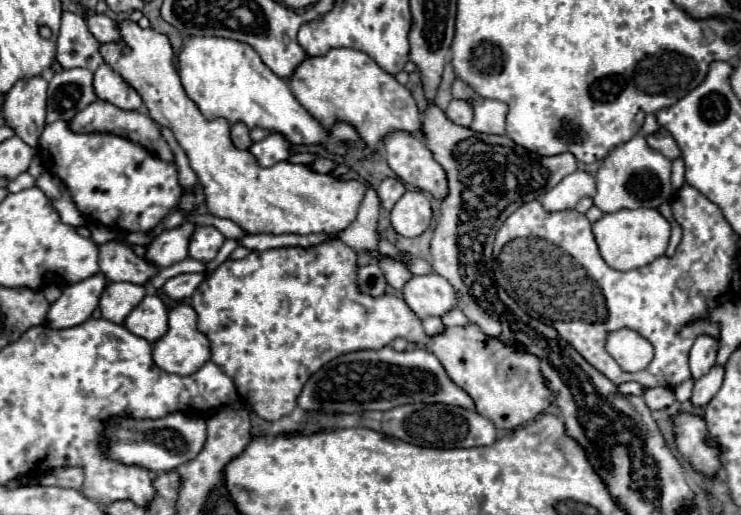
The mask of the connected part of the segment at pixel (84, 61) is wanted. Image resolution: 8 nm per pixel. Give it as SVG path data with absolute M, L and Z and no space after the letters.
M70 11L62 13L56 61L64 69L84 67L90 71L96 71L104 63L98 51L98 41L90 35L86 21Z

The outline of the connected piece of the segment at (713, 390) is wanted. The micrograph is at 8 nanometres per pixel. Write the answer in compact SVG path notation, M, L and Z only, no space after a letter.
M714 365L702 379L696 381L694 393L692 393L692 403L698 407L708 405L708 401L718 393L722 381L724 381L724 367Z

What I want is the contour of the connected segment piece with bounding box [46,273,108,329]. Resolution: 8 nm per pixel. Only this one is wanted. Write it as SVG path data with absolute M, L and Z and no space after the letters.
M98 273L80 283L66 285L62 295L50 305L46 323L54 329L66 329L84 323L98 307L98 299L106 283L106 277Z

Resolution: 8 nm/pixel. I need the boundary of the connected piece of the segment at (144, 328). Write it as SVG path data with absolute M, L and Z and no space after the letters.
M146 295L124 319L124 327L134 335L154 343L168 331L168 311L158 295Z

